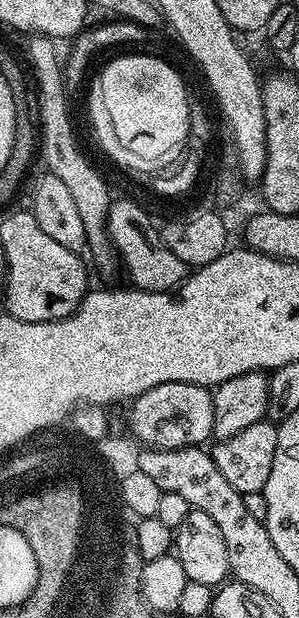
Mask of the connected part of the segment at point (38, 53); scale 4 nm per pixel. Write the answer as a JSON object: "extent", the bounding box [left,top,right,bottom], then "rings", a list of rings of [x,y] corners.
{"extent":[27,35,117,274],"rings":[[[32,35],[28,41],[27,54],[37,80],[35,108],[41,137],[41,158],[43,154],[48,173],[55,174],[57,180],[62,180],[69,187],[69,193],[77,203],[77,213],[81,215],[81,224],[85,224],[87,250],[95,257],[96,264],[105,273],[111,274],[115,266],[117,270],[111,240],[107,237],[107,210],[111,207],[113,195],[107,191],[106,180],[87,163],[86,156],[75,143],[75,134],[71,131],[71,114],[67,111],[66,77],[61,56],[57,54],[56,41],[43,35]]]}

